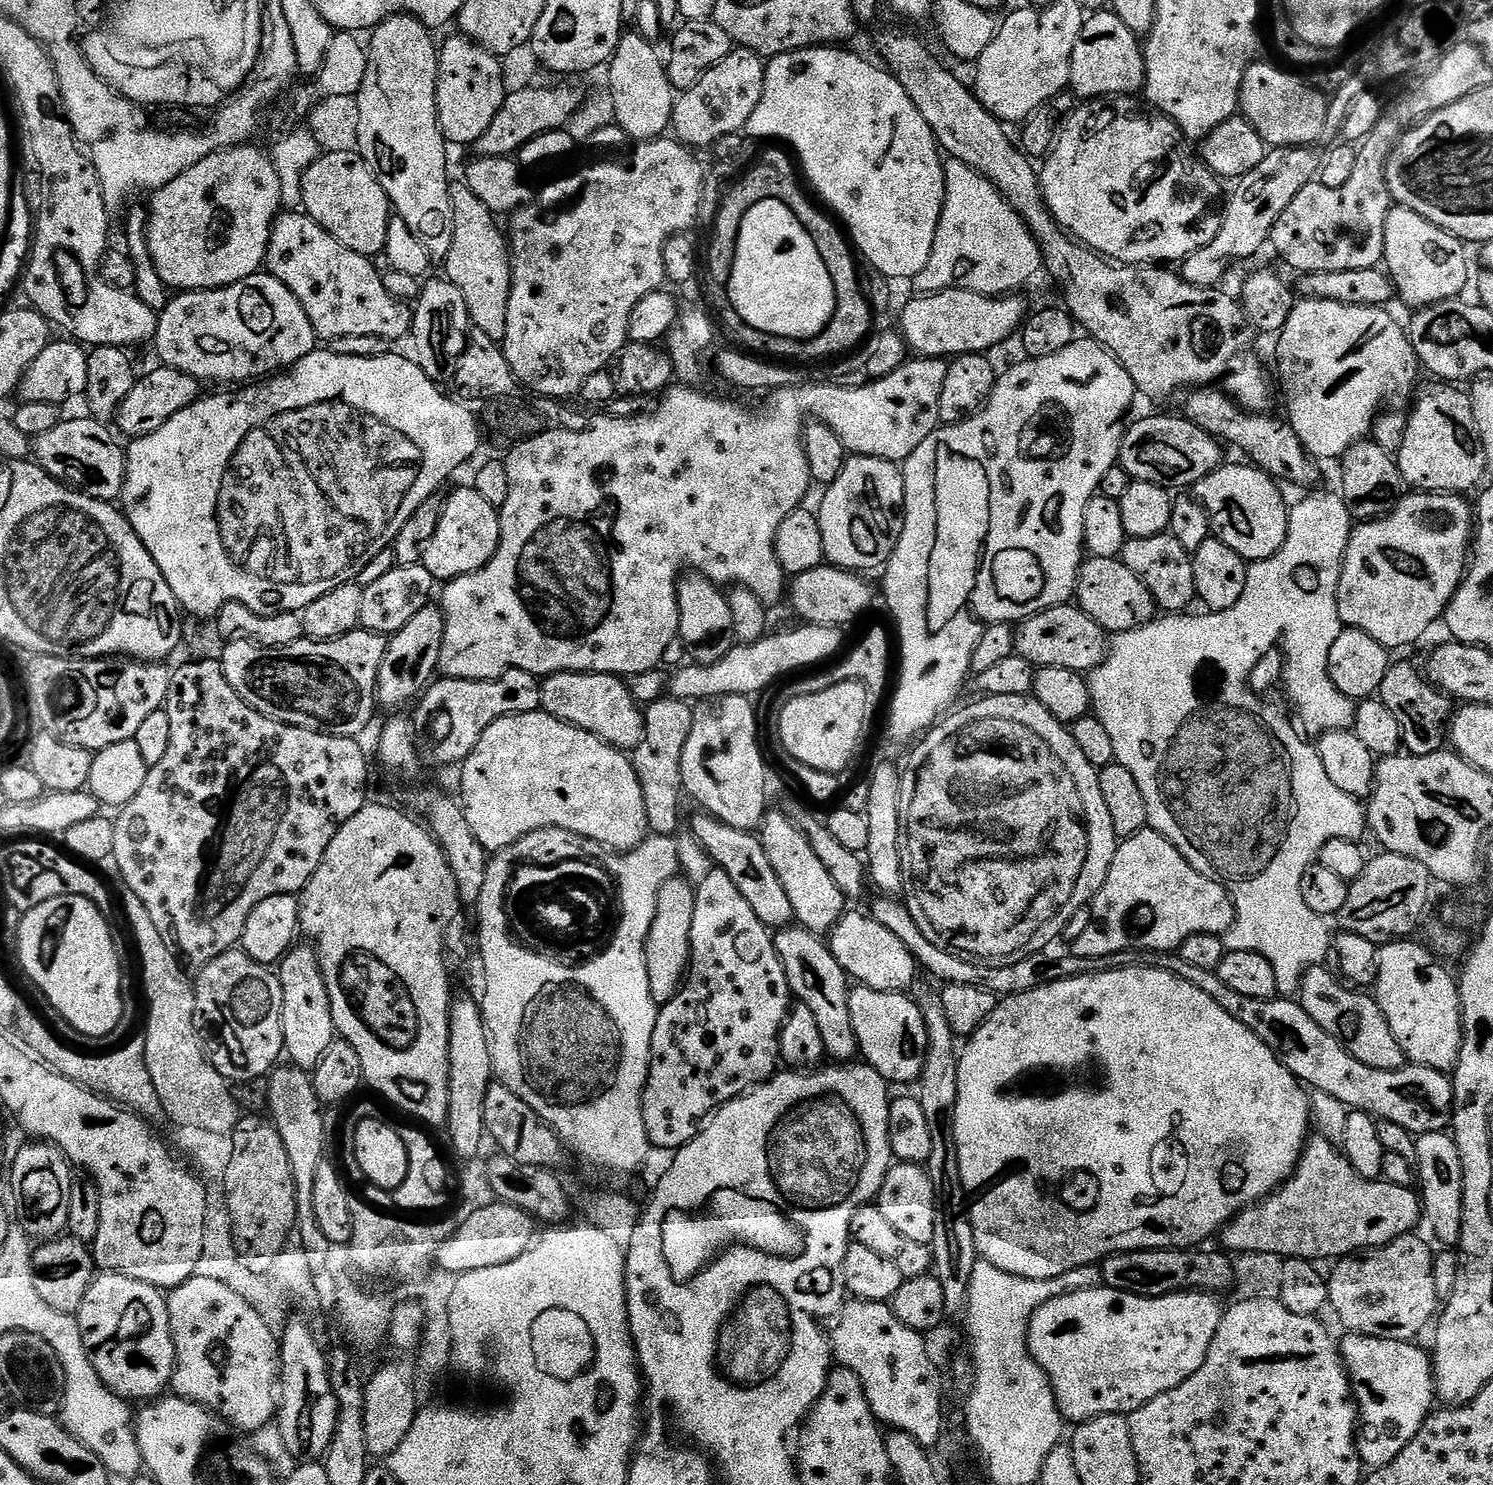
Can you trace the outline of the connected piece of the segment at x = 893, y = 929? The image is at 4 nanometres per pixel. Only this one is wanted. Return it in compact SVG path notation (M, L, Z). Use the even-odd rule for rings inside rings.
M880 898L877 901L877 904L870 908L870 915L878 922L882 922L882 926L886 926L886 930L890 930L890 934L894 934L894 938L902 938L902 942L910 950L910 954L916 958L917 965L923 971L925 968L934 979L940 980L941 985L974 986L982 990L990 990L996 997L1003 998L1005 996L1026 994L1030 990L1066 978L1085 976L1087 972L1109 972L1115 968L1126 968L1137 963L1136 958L1138 956L1136 952L1119 952L1118 954L1097 956L1087 960L1081 956L1071 954L1055 956L1055 951L1048 950L1034 954L1030 958L1022 958L1022 962L1014 962L1014 966L975 964L972 960L964 960L961 956L950 954L934 942L930 942L930 938L926 938L926 934L922 934L922 930L918 930L918 922L914 922L914 918L908 913L907 903L896 898Z

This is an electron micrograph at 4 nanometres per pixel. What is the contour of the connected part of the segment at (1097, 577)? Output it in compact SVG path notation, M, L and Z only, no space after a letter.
M1098 558L1085 559L1080 565L1076 579L1075 603L1105 633L1129 632L1148 624L1157 615L1156 599L1146 590L1146 586L1128 569L1120 559Z

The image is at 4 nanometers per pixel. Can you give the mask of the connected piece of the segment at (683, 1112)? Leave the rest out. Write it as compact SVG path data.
M713 867L712 872L706 875L702 883L695 885L695 890L694 926L690 930L692 958L688 965L688 975L679 994L656 1013L656 1025L652 1039L652 1061L648 1067L648 1081L644 1087L644 1121L646 1122L648 1142L653 1149L675 1150L689 1144L699 1134L702 1125L716 1109L721 1108L723 1104L729 1104L731 1100L744 1095L745 1092L751 1092L757 1084L762 1084L776 1075L778 1065L781 1063L780 1032L784 1029L784 1020L788 1017L794 1004L793 994L788 989L786 970L778 958L773 933L768 925L762 923L758 918L758 914L754 914L754 910L750 910L750 902L746 902L746 898L742 898L742 894L738 894L738 886L734 886L734 882L730 882L730 874L726 874L721 868Z

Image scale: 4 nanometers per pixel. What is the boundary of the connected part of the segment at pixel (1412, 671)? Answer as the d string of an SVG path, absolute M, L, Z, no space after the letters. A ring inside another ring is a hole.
M1393 663L1386 678L1382 678L1378 699L1393 712L1394 718L1398 718L1398 726L1402 726L1404 735L1402 748L1407 755L1434 754L1445 747L1446 733L1454 715L1454 704L1445 693L1422 678L1421 669L1419 672L1412 664Z

